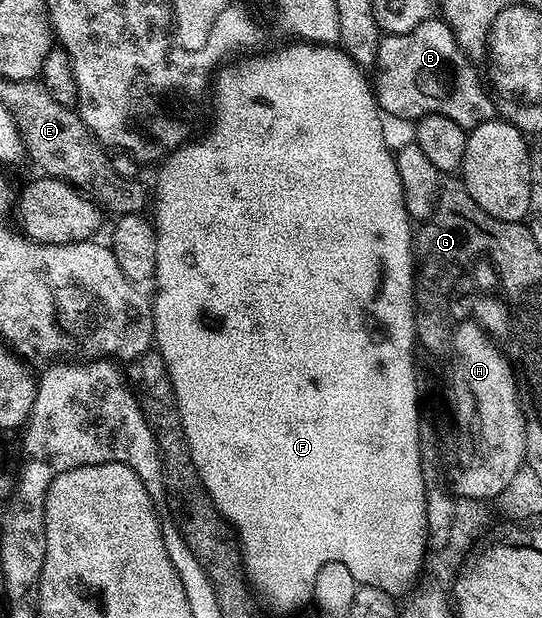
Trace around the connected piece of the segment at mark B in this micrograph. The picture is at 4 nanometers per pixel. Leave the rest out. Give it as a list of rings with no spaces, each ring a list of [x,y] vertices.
[[[432,17],[404,35],[384,34],[380,38],[373,66],[373,94],[380,108],[391,103],[391,108],[386,111],[390,118],[417,121],[423,115],[444,115],[457,121],[457,125],[470,129],[496,118],[497,115],[495,100],[486,90],[479,91],[481,75],[480,72],[479,75],[475,72],[475,66],[473,60],[460,49],[455,32],[449,24],[442,18]]]

